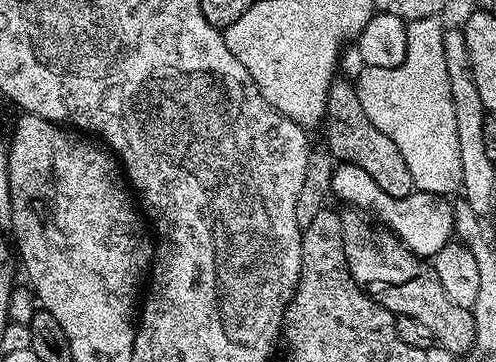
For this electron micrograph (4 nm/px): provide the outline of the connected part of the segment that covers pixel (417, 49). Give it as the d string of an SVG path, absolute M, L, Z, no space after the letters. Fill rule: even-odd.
M410 33L407 37L407 57L398 67L392 67L391 69L365 67L362 72L362 75L358 79L355 79L355 86L359 93L359 101L363 105L363 113L367 113L367 117L371 117L375 129L387 133L387 137L391 137L391 141L395 141L399 153L403 153L403 161L407 161L407 169L411 169L411 181L413 182L414 188L418 191L426 191L432 195L452 196L452 191L454 190L456 192L461 185L459 133L455 133L455 105L451 101L451 81L447 81L447 57L443 55L443 34L417 35L417 33Z

